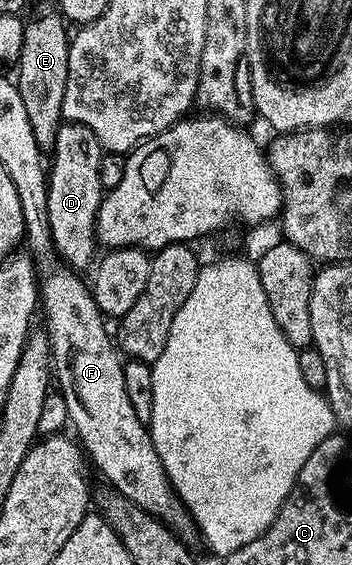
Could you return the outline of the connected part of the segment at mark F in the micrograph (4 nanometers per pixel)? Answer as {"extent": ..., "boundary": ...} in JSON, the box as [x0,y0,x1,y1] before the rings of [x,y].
{"extent":[38,261,193,532],"boundary":[[[62,261],[47,262],[41,266],[41,281],[38,283],[41,299],[41,314],[47,317],[47,338],[53,363],[53,378],[59,386],[68,410],[70,425],[75,425],[79,433],[78,441],[82,449],[95,461],[95,466],[108,478],[110,489],[124,494],[133,504],[140,506],[161,522],[166,522],[175,532],[182,526],[191,526],[193,519],[188,513],[182,499],[172,486],[165,468],[161,464],[161,456],[157,456],[157,448],[151,439],[148,423],[137,420],[137,412],[133,412],[133,404],[129,404],[129,392],[125,392],[125,376],[123,375],[124,359],[117,349],[116,343],[107,335],[108,323],[105,316],[97,308],[95,297],[91,295],[90,285],[83,282],[82,273],[76,272],[70,265]]]}

